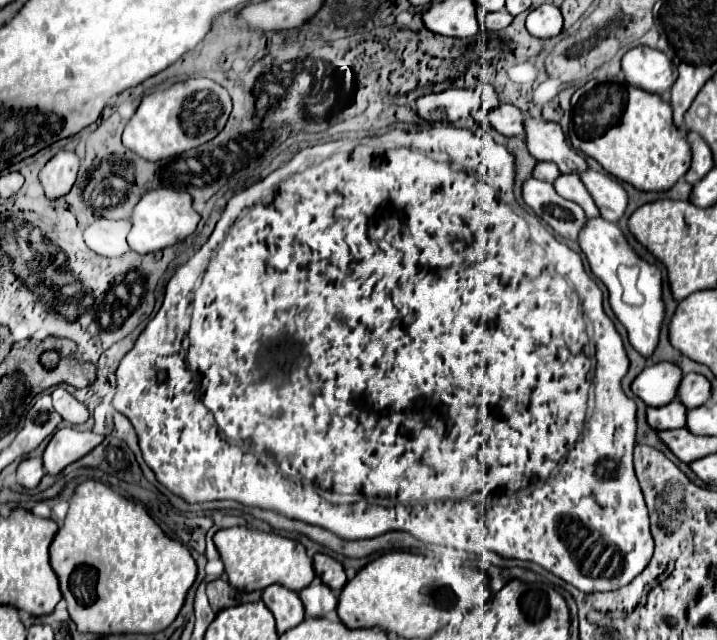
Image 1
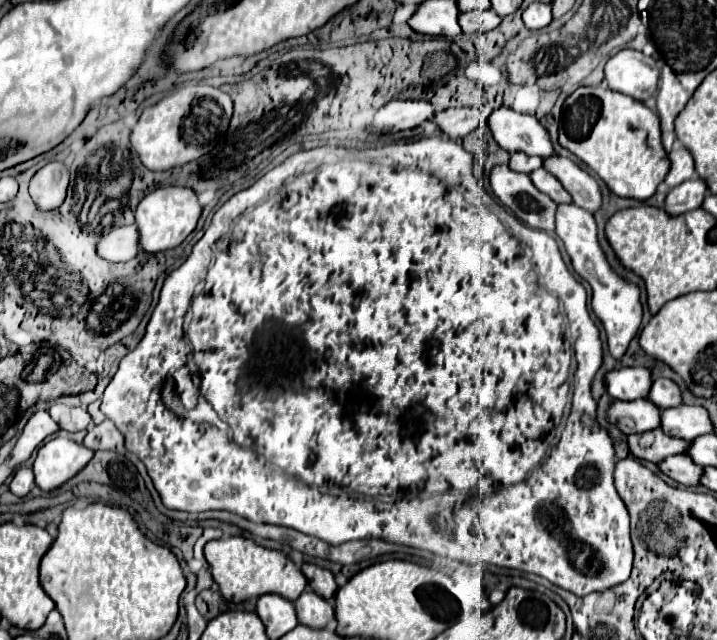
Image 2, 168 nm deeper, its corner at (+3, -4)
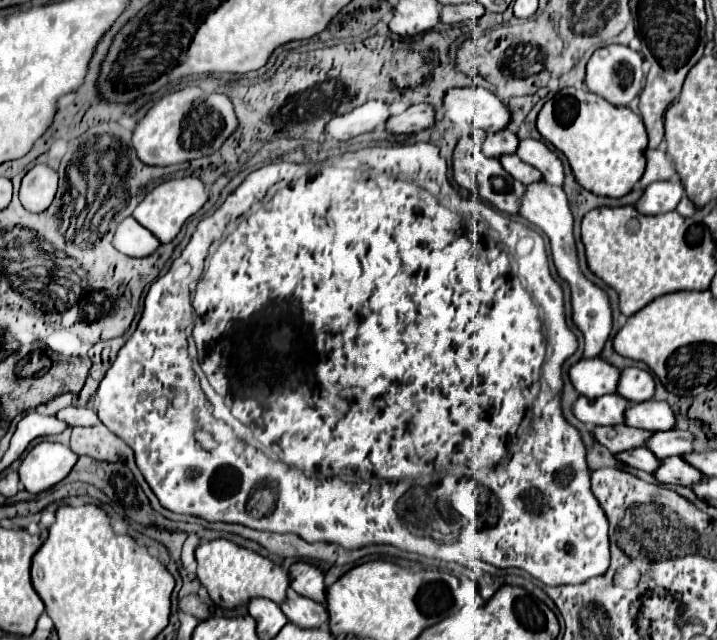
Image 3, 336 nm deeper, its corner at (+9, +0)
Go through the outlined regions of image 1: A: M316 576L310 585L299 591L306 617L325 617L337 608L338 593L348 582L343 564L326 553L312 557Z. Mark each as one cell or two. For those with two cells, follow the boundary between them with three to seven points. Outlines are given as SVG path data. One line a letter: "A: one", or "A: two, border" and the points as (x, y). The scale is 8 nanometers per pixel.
A: two, border (316, 576), (327, 585), (337, 593)

